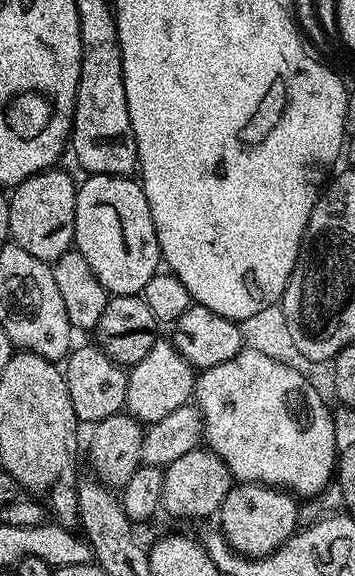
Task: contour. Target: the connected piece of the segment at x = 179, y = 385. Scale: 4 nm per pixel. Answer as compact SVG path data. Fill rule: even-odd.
M157 339L149 355L130 366L127 373L126 412L136 417L140 423L165 419L165 415L177 411L192 400L196 380L196 370L181 356L174 344L170 340Z

